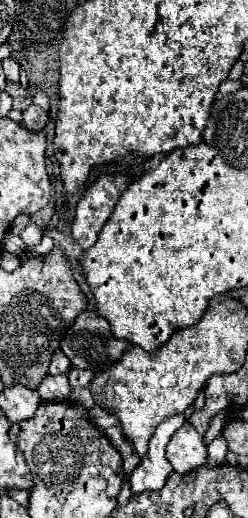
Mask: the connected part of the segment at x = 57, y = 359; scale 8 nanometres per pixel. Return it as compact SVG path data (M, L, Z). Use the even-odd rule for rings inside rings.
M60 352L52 354L50 366L48 366L48 374L50 376L58 376L58 374L62 374L66 370L68 370L68 358L64 358L64 354L60 354Z

